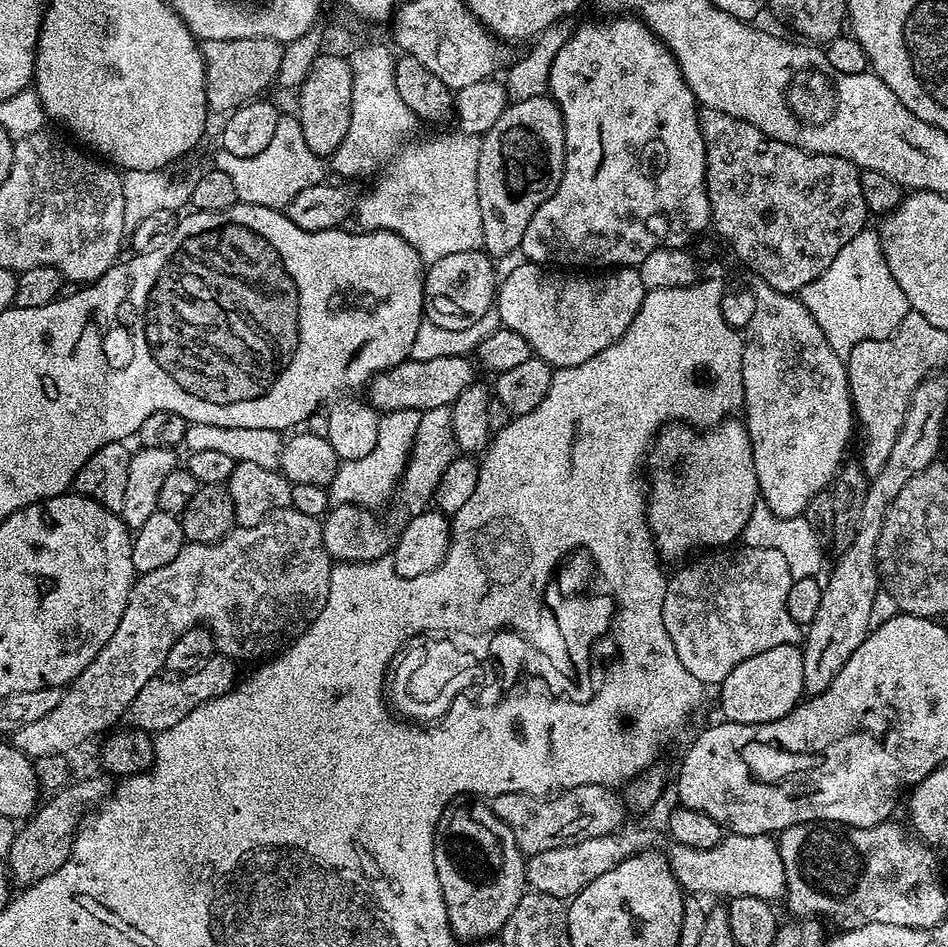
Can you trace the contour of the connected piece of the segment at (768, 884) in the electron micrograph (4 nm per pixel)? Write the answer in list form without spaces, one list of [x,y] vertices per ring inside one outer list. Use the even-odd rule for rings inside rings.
[[[725,835],[718,846],[710,850],[694,850],[694,846],[682,846],[673,843],[672,852],[667,853],[668,865],[672,868],[672,877],[688,894],[699,894],[701,897],[749,896],[776,902],[784,896],[786,874],[782,866],[779,843],[771,835],[737,836]]]

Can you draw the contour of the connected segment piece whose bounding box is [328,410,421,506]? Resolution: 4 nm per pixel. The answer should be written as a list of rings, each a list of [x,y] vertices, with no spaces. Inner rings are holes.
[[[394,410],[385,412],[378,422],[378,438],[371,441],[365,456],[359,454],[345,459],[338,466],[338,474],[334,474],[334,482],[328,488],[328,498],[333,505],[358,504],[367,505],[368,496],[388,496],[397,491],[404,468],[408,464],[408,456],[412,453],[412,441],[416,439],[418,410]]]

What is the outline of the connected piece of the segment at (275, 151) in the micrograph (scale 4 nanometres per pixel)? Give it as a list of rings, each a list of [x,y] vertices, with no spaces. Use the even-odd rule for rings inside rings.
[[[292,114],[281,115],[278,130],[274,130],[274,139],[266,146],[266,150],[262,150],[262,154],[254,154],[254,158],[238,158],[238,154],[223,150],[217,153],[214,166],[230,177],[236,199],[241,204],[284,210],[304,185],[319,184],[325,179],[325,161],[316,156],[310,146],[306,146],[300,121]]]

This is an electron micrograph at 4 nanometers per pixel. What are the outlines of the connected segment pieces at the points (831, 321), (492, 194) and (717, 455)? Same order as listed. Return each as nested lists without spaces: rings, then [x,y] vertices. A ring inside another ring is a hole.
[[[871,230],[862,231],[854,238],[850,238],[850,242],[846,242],[846,246],[838,250],[838,258],[830,262],[827,270],[818,278],[814,278],[814,282],[810,282],[798,293],[798,299],[804,303],[806,310],[810,310],[822,334],[826,334],[826,342],[830,342],[834,354],[842,358],[847,358],[850,350],[858,346],[858,342],[881,340],[894,334],[902,318],[906,318],[906,314],[910,311],[906,294],[902,294],[902,286],[894,282],[894,274],[890,274],[890,266],[886,266],[879,235]]]
[[[546,94],[509,103],[502,117],[481,137],[477,189],[478,206],[482,213],[483,251],[495,259],[511,257],[520,247],[522,234],[526,234],[526,226],[530,226],[530,218],[534,218],[534,210],[538,210],[538,206],[542,206],[542,202],[558,190],[563,173],[564,123],[560,107]]]
[[[725,418],[711,430],[697,430],[684,422],[661,427],[646,456],[646,515],[656,551],[665,561],[687,557],[691,548],[720,550],[744,535],[744,527],[755,510],[760,487],[754,470],[752,442],[739,419]]]

